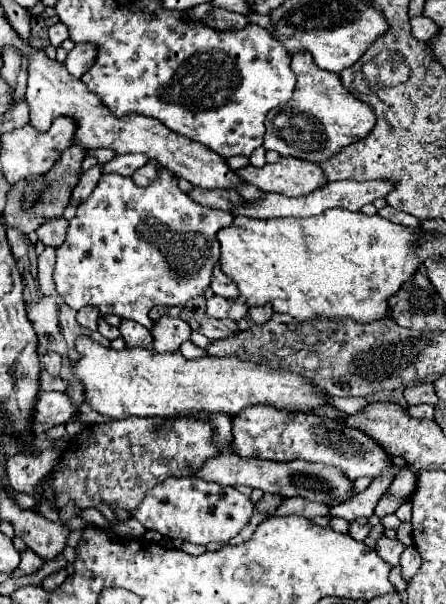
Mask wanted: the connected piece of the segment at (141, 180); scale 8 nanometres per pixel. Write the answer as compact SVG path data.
M151 159L147 165L139 167L139 171L133 173L131 179L135 179L135 185L139 187L145 187L147 183L153 183L155 181L155 175L159 175L159 163L155 163L155 159Z

